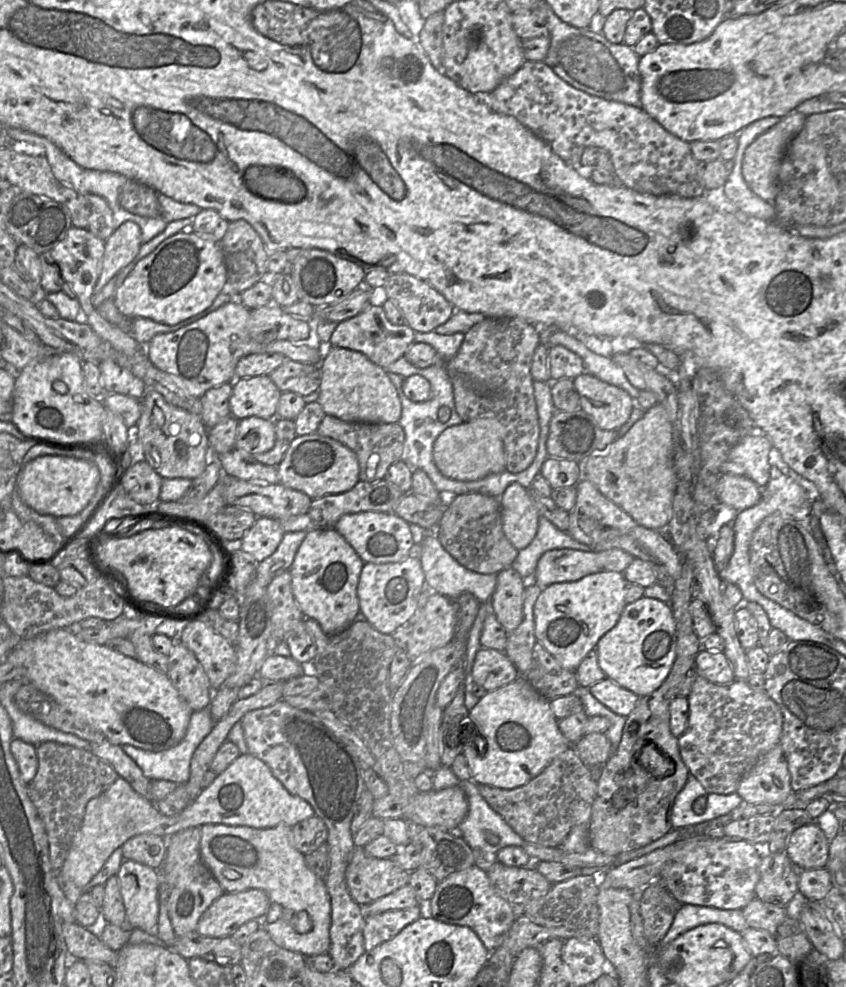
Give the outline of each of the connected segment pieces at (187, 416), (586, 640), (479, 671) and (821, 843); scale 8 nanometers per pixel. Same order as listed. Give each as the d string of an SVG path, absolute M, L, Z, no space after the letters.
M147 388L141 402L141 416L136 425L139 457L148 462L162 478L199 477L210 460L208 428L199 415L167 402L158 391Z
M601 570L572 582L559 582L544 587L534 604L536 641L559 662L575 671L599 639L613 628L626 605L626 580L621 572Z
M480 648L471 670L471 680L487 692L505 686L520 676L507 655L491 648Z
M813 821L791 833L785 852L798 870L825 868L829 842L829 836Z

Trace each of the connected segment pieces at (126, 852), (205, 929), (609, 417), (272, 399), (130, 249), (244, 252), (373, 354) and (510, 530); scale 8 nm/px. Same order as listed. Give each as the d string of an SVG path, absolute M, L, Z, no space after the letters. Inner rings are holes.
M139 834L128 839L121 847L123 858L154 869L160 869L167 849L167 840L154 834Z
M261 889L225 891L201 915L196 932L214 938L230 937L244 923L260 920L269 905L269 897Z
M588 372L573 379L580 398L580 409L590 415L603 430L617 430L629 419L635 400L624 390L608 384Z
M269 375L236 378L229 400L231 416L276 419L281 393Z
M127 221L114 230L105 242L102 269L94 287L94 295L132 262L141 245L141 230L136 223Z
M229 222L219 245L227 270L226 290L230 294L241 294L257 282L268 280L269 253L248 222Z
M369 305L358 315L337 324L330 339L330 346L358 351L374 364L387 368L404 356L407 349L415 342L414 335L415 331L407 324L391 323L382 306Z
M513 482L504 490L499 501L506 538L517 550L527 547L537 533L539 522L539 512L529 490Z

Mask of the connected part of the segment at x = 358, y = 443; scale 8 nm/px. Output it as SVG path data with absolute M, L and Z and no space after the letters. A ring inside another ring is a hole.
M325 415L316 432L321 436L340 442L356 454L359 462L360 481L372 482L384 479L388 468L393 463L402 460L405 433L398 422L346 422L339 418Z

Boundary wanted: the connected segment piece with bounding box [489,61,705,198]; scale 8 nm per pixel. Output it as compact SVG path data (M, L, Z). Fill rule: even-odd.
M525 61L513 75L489 93L490 108L493 111L516 118L575 170L579 168L584 148L594 146L609 153L615 174L623 186L634 191L654 196L677 195L682 198L696 198L705 191L697 172L698 161L691 152L690 143L668 132L641 107L607 100L569 85L544 61Z

